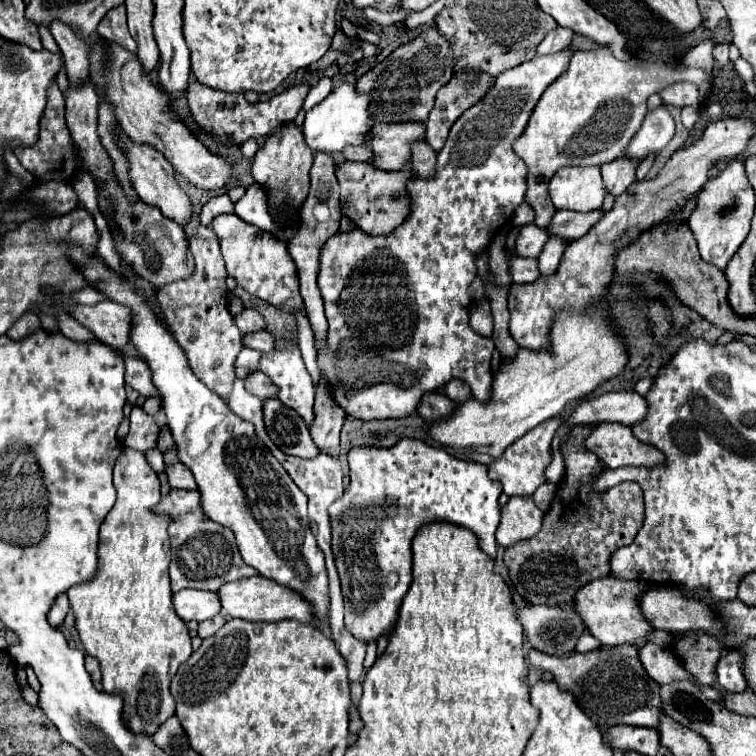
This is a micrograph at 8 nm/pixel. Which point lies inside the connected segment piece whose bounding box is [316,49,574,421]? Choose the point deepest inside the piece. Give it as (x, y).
(401, 298)

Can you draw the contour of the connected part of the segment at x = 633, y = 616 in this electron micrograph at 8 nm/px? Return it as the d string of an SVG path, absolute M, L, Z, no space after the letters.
M614 577L606 579L594 579L578 593L574 595L574 611L582 617L586 629L602 643L602 645L622 645L632 643L638 637L646 637L648 631L652 631L650 623L642 617L642 611L638 609L636 595L644 593L646 587L638 581L622 581Z

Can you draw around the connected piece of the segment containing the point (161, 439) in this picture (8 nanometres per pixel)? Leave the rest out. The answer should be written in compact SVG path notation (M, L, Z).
M162 425L160 433L158 433L158 449L164 453L170 447L174 447L174 441L170 437L170 429L166 429L166 425Z

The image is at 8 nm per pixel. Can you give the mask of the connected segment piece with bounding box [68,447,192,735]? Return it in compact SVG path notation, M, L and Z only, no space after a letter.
M124 447L114 467L114 485L118 491L118 499L100 527L96 575L88 583L78 583L70 587L68 599L76 615L76 631L80 635L80 641L86 653L96 657L100 663L104 693L120 695L124 699L124 725L134 733L154 735L156 729L174 715L170 681L176 675L180 663L192 655L192 645L186 623L176 617L170 605L170 539L166 533L166 525L170 523L170 519L166 515L150 513L150 507L160 501L158 475L146 463L144 453Z

